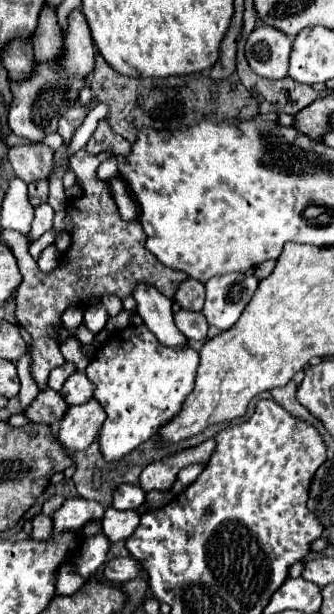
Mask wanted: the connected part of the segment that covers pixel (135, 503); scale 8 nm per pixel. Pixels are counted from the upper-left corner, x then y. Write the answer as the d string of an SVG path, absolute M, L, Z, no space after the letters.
M119 485L113 495L113 507L119 511L139 509L145 503L145 491L137 485Z

